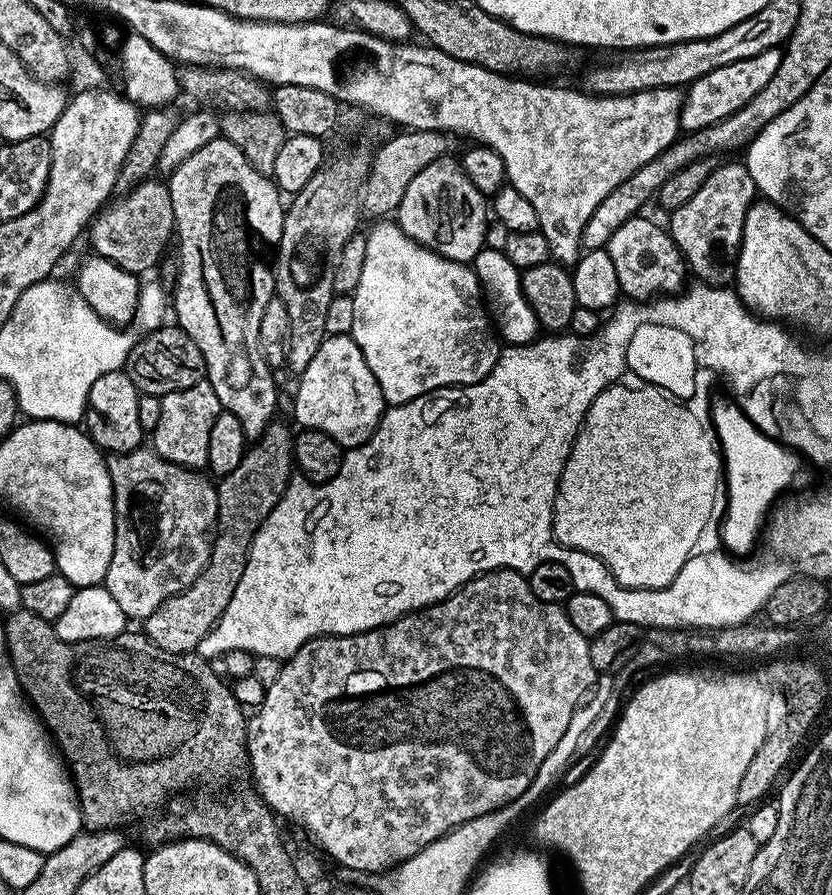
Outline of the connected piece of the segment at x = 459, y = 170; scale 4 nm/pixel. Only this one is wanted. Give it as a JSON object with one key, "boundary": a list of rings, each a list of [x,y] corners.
{"boundary":[[[447,155],[430,162],[430,166],[426,166],[426,170],[422,170],[422,174],[418,174],[410,186],[406,186],[406,194],[398,209],[400,229],[424,248],[459,264],[468,264],[477,255],[474,271],[480,279],[484,303],[499,339],[508,346],[531,344],[542,327],[523,293],[521,269],[516,268],[499,247],[484,248],[480,252],[484,235],[488,232],[490,208],[486,197],[464,173],[463,163],[459,159],[452,159],[451,155]]]}

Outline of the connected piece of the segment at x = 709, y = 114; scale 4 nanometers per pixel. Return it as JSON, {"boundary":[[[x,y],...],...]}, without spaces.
{"boundary":[[[780,48],[762,50],[762,54],[754,54],[754,58],[746,58],[742,62],[730,62],[730,66],[718,66],[718,70],[710,70],[710,74],[702,74],[693,84],[687,85],[684,101],[680,111],[680,126],[685,133],[697,132],[746,106],[770,78],[778,71]]]}

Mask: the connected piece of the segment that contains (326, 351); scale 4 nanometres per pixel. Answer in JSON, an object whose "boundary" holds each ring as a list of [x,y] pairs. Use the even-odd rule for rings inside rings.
{"boundary":[[[351,335],[325,336],[322,346],[318,346],[314,358],[310,361],[310,366],[306,366],[306,370],[299,373],[298,380],[300,385],[296,388],[296,420],[301,429],[313,428],[322,434],[330,434],[330,438],[349,449],[366,443],[372,437],[373,430],[380,425],[380,417],[386,411],[384,395],[370,366],[366,366],[362,350]]]}

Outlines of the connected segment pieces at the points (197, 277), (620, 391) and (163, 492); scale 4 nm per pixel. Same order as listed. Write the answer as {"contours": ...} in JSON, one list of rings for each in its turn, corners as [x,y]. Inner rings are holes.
{"contours":[[[[218,138],[214,142],[206,142],[206,146],[202,146],[202,150],[190,154],[190,158],[186,158],[186,162],[182,162],[182,166],[175,168],[167,177],[166,183],[176,223],[174,240],[175,243],[180,243],[180,269],[176,272],[176,300],[174,296],[175,323],[186,334],[190,334],[190,338],[194,338],[198,350],[202,350],[202,358],[206,358],[206,370],[208,371],[206,380],[212,385],[214,394],[218,394],[221,409],[234,414],[234,418],[238,418],[238,422],[242,422],[243,433],[246,434],[250,442],[257,440],[266,426],[273,423],[275,416],[272,415],[276,412],[276,384],[272,381],[274,372],[260,353],[258,326],[262,323],[262,310],[266,310],[266,302],[270,302],[270,298],[276,290],[276,277],[270,261],[273,259],[276,245],[282,238],[282,226],[286,211],[285,201],[280,201],[282,193],[275,183],[269,177],[258,174],[258,170],[254,170],[254,166],[250,166],[250,162],[246,162],[246,154],[242,154],[242,150],[238,150],[238,146],[234,146],[223,138]]],[[[607,388],[594,398],[594,402],[586,410],[584,421],[580,424],[576,440],[564,463],[556,496],[552,499],[552,534],[562,547],[573,548],[601,560],[623,588],[665,588],[670,586],[670,582],[674,582],[678,570],[682,570],[684,563],[697,551],[696,543],[707,530],[708,519],[716,508],[716,491],[719,488],[721,491],[722,453],[709,429],[696,424],[692,416],[683,415],[678,405],[664,400],[659,393],[652,392],[651,388]]],[[[148,446],[138,447],[133,452],[109,455],[107,462],[112,483],[116,533],[114,554],[104,575],[103,587],[107,588],[110,598],[122,606],[125,617],[132,619],[133,616],[136,622],[142,622],[154,614],[154,610],[158,610],[166,598],[178,594],[180,589],[194,582],[194,578],[198,578],[206,566],[216,527],[216,484],[207,475],[172,464]]]]}

